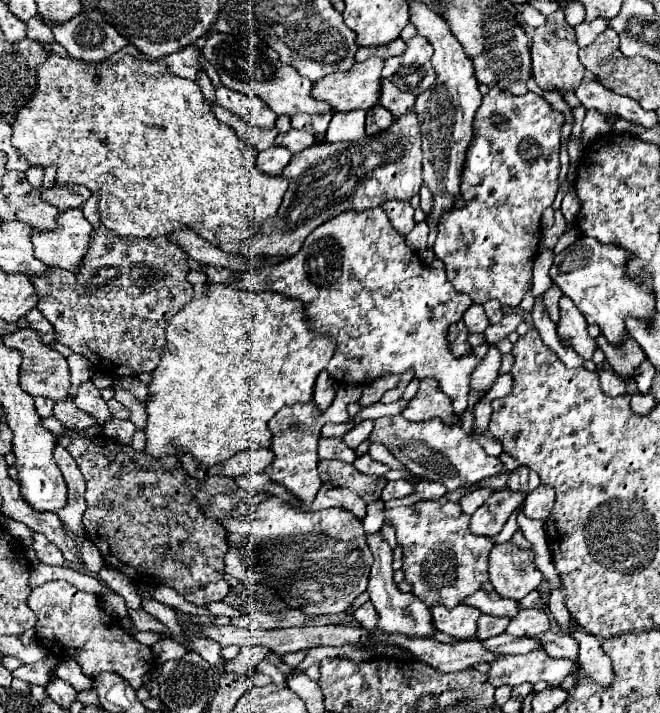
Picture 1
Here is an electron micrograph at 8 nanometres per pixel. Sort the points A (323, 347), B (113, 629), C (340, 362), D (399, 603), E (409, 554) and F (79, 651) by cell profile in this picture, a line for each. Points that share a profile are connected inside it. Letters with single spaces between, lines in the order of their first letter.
A
B F
C
D
E

